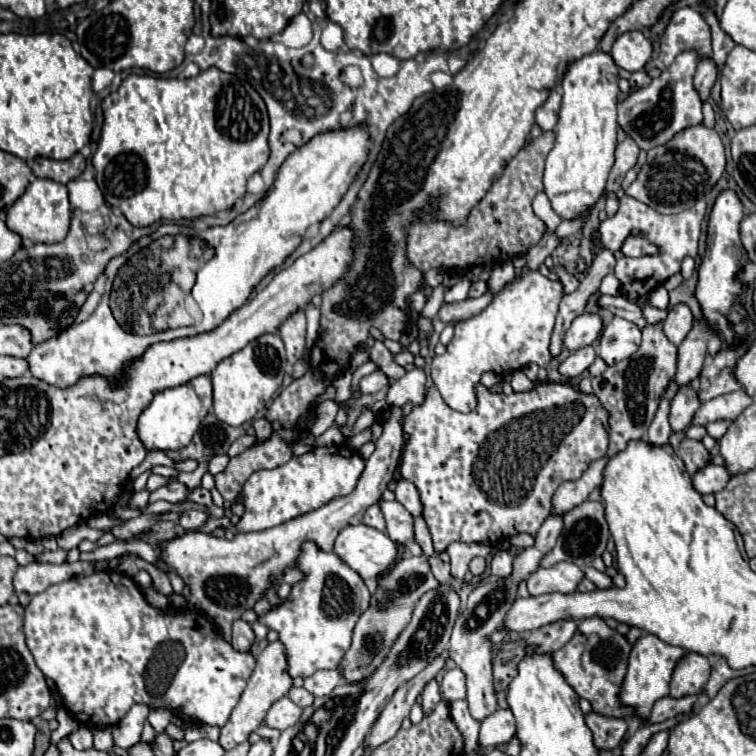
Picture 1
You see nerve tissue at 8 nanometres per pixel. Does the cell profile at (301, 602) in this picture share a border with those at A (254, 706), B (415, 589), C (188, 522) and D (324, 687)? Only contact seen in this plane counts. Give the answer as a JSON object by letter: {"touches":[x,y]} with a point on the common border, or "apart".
{"A":{"touches":[286,658]},"B":{"touches":[353,628]},"C":"apart","D":{"touches":[321,669]}}

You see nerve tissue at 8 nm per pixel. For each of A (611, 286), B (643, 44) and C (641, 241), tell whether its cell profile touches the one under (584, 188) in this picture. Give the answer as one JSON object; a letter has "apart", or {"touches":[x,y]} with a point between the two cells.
{"A":"apart","B":{"touches":[613,60]},"C":"apart"}

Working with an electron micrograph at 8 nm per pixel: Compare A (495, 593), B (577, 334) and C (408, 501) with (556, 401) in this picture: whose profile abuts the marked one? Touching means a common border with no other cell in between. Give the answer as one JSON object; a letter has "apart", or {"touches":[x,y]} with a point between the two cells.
{"A":{"touches":[541,525]},"B":"apart","C":{"touches":[417,490]}}

